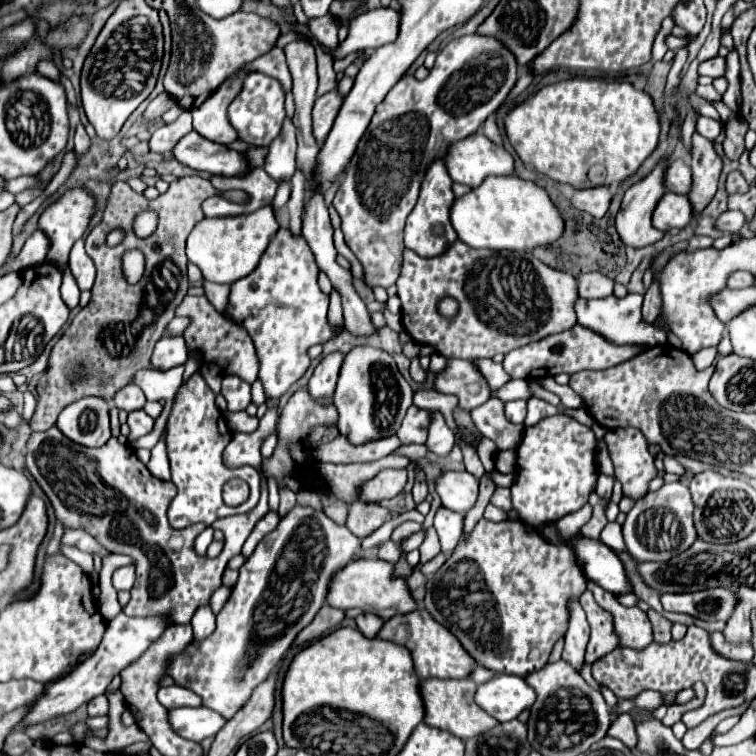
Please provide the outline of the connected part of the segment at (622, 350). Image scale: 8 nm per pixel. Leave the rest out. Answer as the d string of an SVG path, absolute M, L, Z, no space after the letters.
M574 325L570 331L562 331L556 335L550 335L546 339L528 343L526 347L518 347L504 355L504 369L512 379L536 379L536 377L554 377L560 373L576 373L582 369L610 369L618 363L624 363L632 359L634 355L640 355L646 349L646 345L614 345L608 339L602 339L602 335L582 327Z

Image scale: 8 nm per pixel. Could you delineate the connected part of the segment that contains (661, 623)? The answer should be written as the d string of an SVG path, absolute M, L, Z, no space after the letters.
M648 609L648 619L650 619L650 623L652 623L654 641L666 643L666 641L668 641L668 635L670 635L672 621L668 621L666 617L662 617L662 615L660 615L658 611L654 611L654 609Z

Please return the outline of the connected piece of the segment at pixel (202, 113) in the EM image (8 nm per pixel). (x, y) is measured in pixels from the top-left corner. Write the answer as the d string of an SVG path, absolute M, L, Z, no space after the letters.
M240 73L236 79L224 81L198 109L192 111L194 117L194 131L198 131L202 137L228 145L236 141L236 131L230 127L226 119L226 109L230 101L238 95L242 81L248 73Z

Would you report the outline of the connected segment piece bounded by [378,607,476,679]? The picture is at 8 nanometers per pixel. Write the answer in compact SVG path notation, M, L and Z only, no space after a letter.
M418 607L412 613L406 615L394 615L394 619L388 619L384 627L378 631L378 635L386 641L394 641L404 645L414 659L414 671L418 679L438 677L438 679L466 679L476 665L476 661L460 647L458 639L442 627L438 621L430 617L430 613L424 607Z

